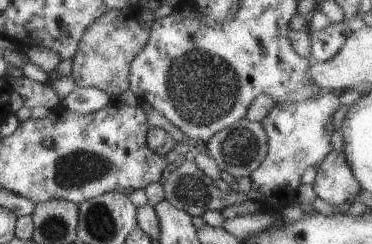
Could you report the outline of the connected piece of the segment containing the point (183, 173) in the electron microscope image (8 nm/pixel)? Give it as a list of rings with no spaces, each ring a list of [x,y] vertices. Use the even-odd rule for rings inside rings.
[[[185,159],[179,166],[171,166],[163,178],[159,180],[164,192],[164,198],[175,208],[185,211],[190,217],[199,216],[205,210],[217,210],[220,212],[223,206],[237,204],[241,201],[248,200],[244,193],[235,191],[221,192],[217,189],[212,180],[192,161]]]

